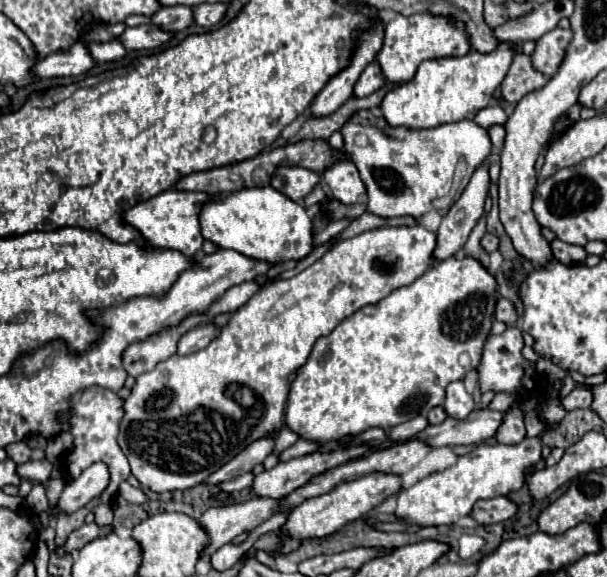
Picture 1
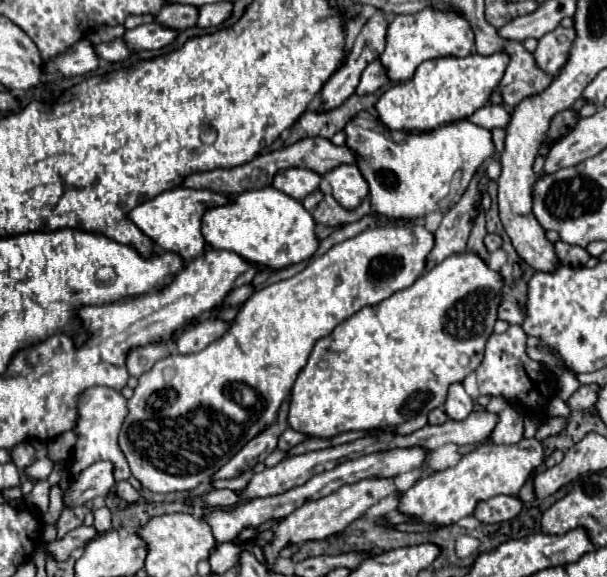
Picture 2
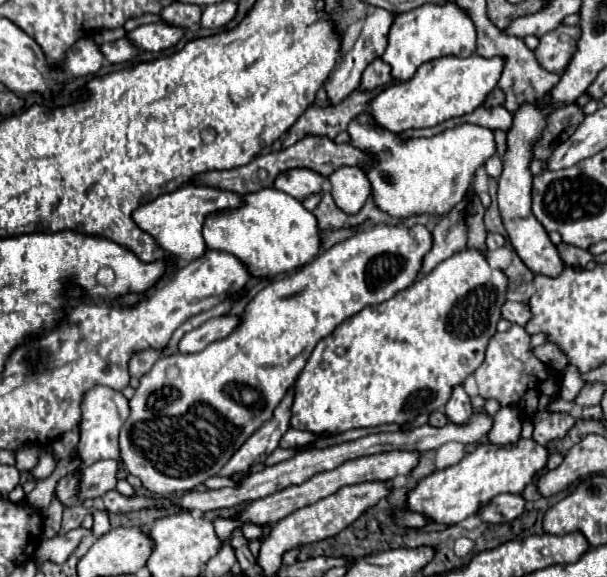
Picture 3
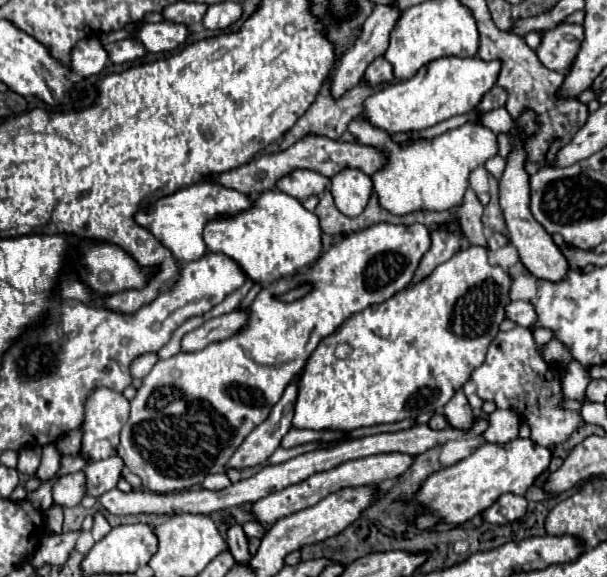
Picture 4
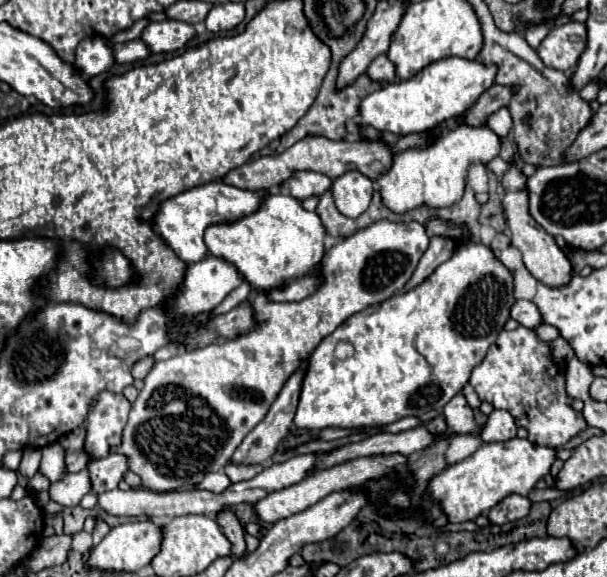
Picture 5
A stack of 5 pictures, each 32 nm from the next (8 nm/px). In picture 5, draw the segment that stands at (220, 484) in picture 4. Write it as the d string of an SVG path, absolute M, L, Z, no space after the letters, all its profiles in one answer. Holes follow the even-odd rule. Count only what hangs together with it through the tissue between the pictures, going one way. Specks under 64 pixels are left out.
M222 472L206 474L206 476L204 476L204 480L202 480L200 484L196 484L196 488L198 488L198 490L210 490L210 492L214 492L214 494L224 492L228 486L230 486L230 480L228 480L228 476L226 476L226 474L222 474Z

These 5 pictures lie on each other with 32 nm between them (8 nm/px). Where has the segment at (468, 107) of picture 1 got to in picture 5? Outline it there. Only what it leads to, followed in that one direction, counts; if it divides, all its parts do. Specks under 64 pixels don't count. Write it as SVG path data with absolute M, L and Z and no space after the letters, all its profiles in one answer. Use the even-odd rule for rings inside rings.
M444 58L432 66L426 66L410 80L388 84L366 96L360 104L360 126L372 126L380 132L402 136L428 130L472 106L472 102L476 102L476 98L494 84L494 76L496 66L484 66L478 60L466 58Z

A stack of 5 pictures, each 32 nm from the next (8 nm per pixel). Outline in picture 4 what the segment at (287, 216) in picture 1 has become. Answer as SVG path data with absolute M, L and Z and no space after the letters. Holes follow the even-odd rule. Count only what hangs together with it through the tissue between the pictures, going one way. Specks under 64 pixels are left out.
M266 190L254 198L254 206L244 214L208 222L204 242L210 252L234 260L254 284L268 286L280 278L306 272L322 256L322 234L314 212L308 212L296 198L284 192Z

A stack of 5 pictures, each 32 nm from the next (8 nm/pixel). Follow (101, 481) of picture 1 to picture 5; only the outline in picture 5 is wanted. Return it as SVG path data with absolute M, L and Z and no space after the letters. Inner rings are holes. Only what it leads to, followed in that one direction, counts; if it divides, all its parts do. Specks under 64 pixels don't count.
M110 454L106 458L94 460L88 464L88 472L92 474L92 492L100 494L106 490L114 490L124 474L128 472L128 458L124 454Z

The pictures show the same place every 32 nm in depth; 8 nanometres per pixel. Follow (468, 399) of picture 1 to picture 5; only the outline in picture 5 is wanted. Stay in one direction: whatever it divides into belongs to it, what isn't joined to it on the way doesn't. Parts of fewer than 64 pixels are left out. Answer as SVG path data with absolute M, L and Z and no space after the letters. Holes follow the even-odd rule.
M456 394L446 406L444 406L444 418L448 424L448 434L472 434L478 436L478 426L472 414L472 408L466 404L464 394Z

